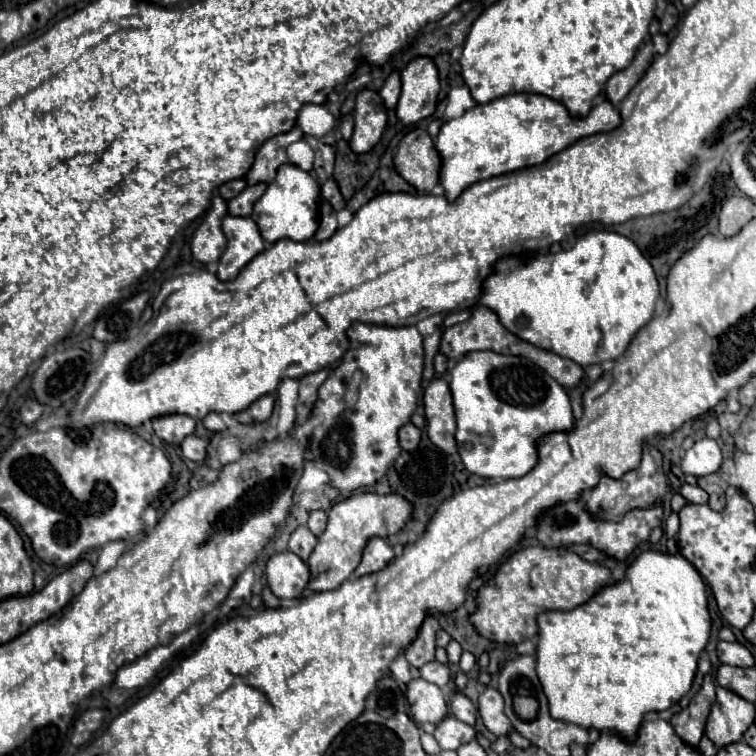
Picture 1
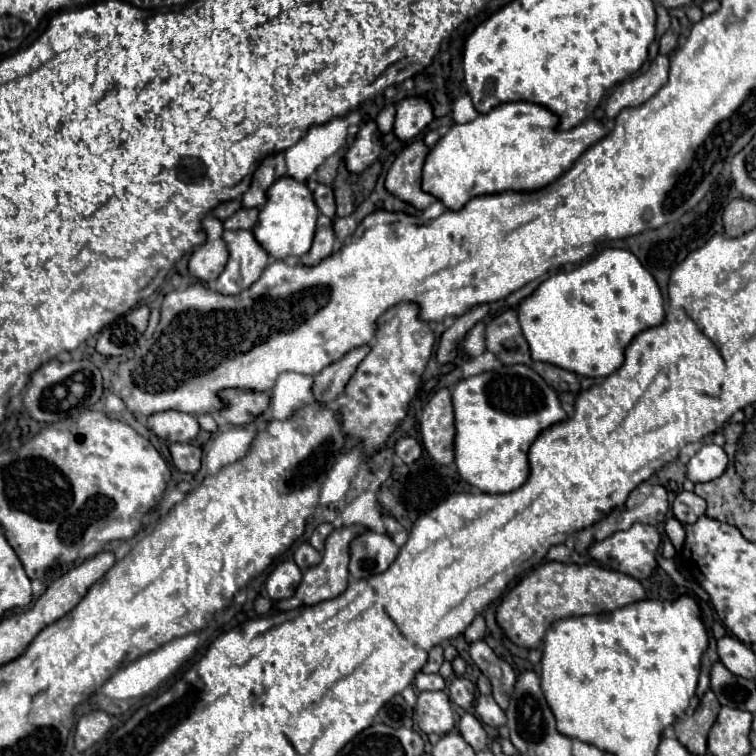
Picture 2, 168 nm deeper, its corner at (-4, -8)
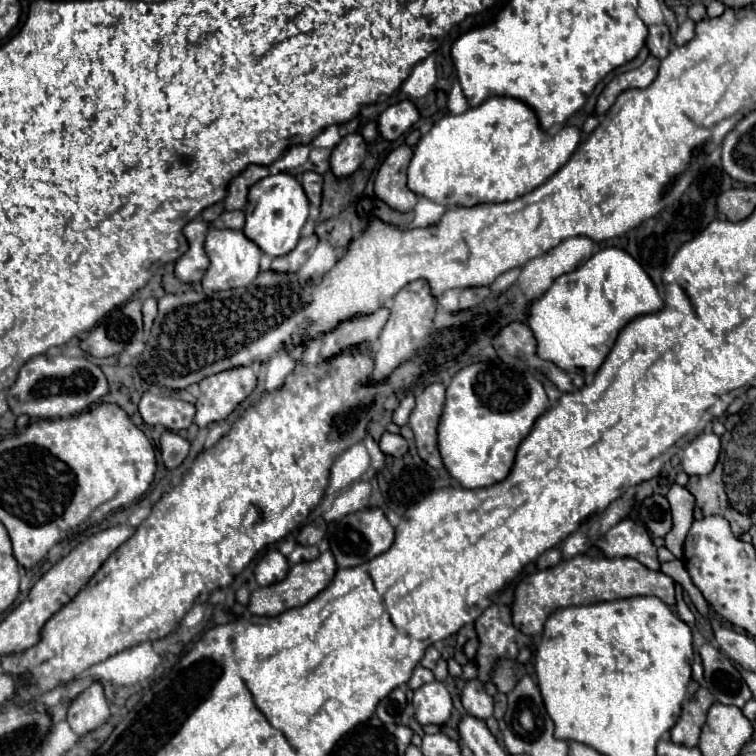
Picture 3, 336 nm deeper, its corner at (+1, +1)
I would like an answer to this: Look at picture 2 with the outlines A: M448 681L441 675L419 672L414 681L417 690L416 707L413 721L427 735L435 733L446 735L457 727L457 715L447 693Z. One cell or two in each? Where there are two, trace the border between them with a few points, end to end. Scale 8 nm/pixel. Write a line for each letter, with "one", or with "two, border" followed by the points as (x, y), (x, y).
A: two, border (446, 690), (437, 689), (417, 692)

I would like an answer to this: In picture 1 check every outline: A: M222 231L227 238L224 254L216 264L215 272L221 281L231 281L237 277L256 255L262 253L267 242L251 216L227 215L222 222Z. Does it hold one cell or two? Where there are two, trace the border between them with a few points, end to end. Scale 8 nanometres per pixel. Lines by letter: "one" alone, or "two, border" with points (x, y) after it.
A: one

